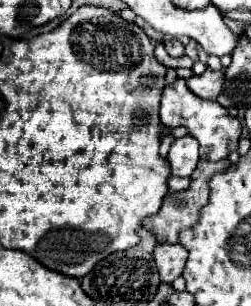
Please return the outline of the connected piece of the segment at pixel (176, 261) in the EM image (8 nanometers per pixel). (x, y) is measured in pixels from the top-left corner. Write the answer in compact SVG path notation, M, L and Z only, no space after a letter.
M163 243L155 247L153 259L157 263L161 283L173 283L183 273L183 267L187 261L187 249L181 247L179 243L177 245Z

